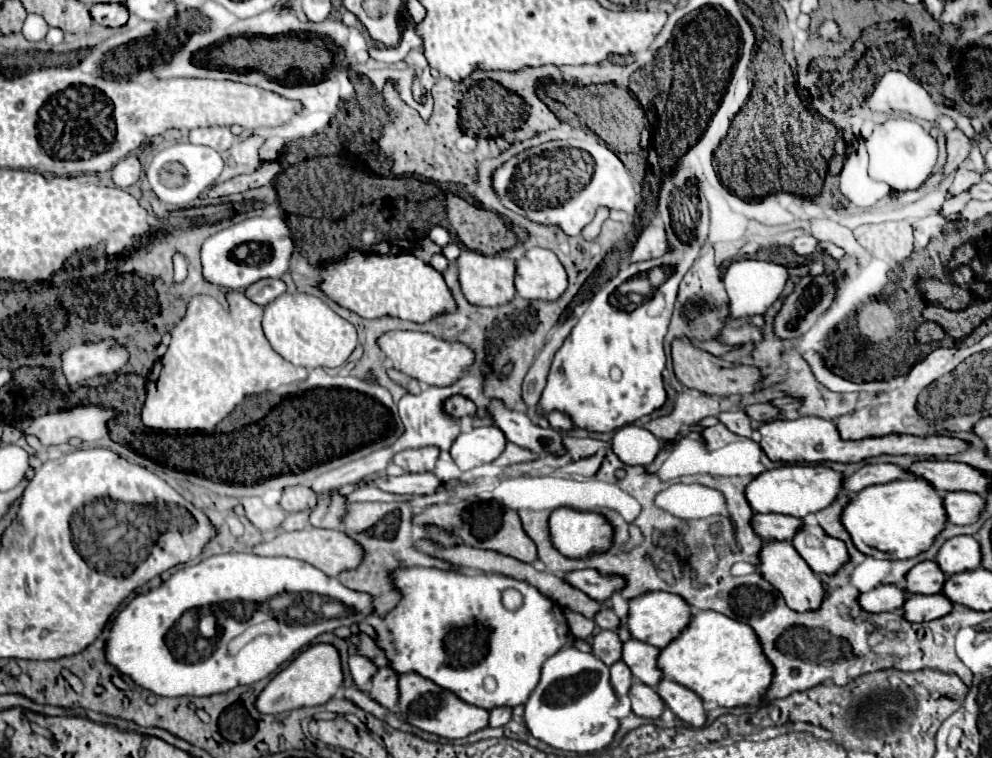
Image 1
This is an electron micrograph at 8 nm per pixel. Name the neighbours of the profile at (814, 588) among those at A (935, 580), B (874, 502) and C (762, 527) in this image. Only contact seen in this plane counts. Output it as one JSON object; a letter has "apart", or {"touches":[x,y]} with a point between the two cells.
{"A":"apart","B":"apart","C":{"touches":[777,540]}}

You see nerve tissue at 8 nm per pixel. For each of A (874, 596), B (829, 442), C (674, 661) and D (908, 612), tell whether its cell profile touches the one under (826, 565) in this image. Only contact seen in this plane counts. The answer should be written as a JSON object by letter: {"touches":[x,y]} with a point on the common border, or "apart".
{"A":"apart","B":"apart","C":"apart","D":"apart"}

